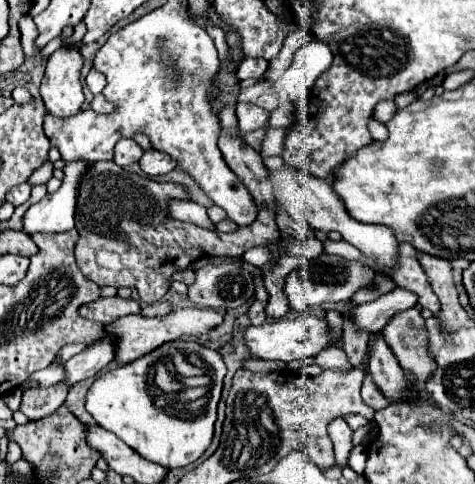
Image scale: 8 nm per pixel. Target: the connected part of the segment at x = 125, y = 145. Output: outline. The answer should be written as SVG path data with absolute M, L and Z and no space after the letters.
M131 138L119 140L115 144L115 164L123 166L123 168L139 162L141 156L143 156L143 148L135 140L131 140Z

